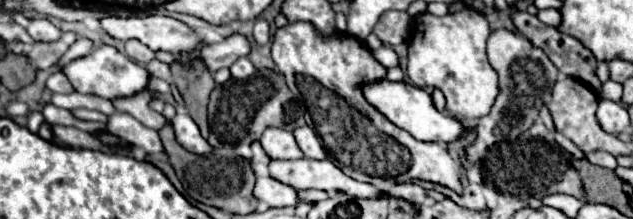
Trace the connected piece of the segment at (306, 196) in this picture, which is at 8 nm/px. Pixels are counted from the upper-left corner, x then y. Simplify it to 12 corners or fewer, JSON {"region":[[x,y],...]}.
{"region":[[314,189],[298,190],[299,198],[316,203],[328,198],[326,192]]}

